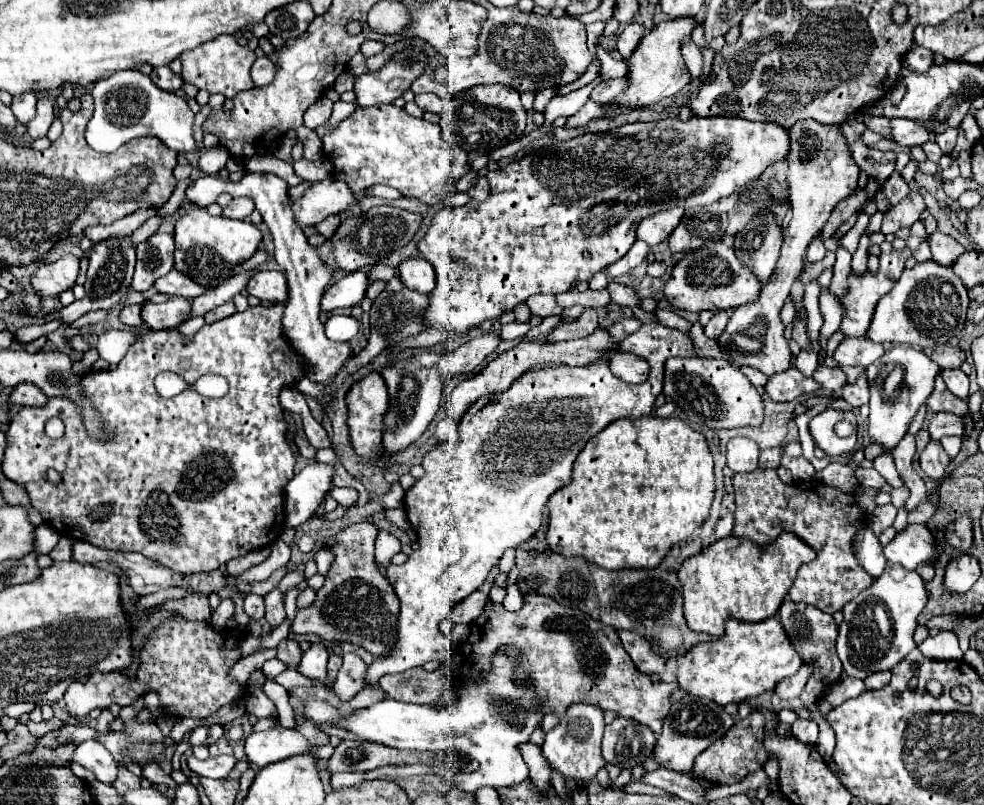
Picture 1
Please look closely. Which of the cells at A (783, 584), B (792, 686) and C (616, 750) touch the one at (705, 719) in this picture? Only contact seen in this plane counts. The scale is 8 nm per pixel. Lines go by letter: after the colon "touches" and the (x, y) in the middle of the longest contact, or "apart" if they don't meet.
A: apart
B: apart
C: touches (654, 744)

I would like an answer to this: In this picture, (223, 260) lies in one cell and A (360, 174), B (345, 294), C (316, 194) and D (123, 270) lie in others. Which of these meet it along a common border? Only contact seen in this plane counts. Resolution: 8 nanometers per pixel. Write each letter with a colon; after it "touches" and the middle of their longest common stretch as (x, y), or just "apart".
A: apart
B: apart
C: apart
D: apart

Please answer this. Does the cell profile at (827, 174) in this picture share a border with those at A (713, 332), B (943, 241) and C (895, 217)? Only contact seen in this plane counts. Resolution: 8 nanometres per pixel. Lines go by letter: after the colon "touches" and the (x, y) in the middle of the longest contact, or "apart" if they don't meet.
A: touches (725, 327)
B: apart
C: apart

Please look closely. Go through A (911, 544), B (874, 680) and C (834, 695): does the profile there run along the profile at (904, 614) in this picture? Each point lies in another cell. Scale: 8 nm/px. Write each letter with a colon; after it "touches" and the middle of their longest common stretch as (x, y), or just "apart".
A: touches (902, 566)
B: touches (877, 672)
C: touches (853, 676)

